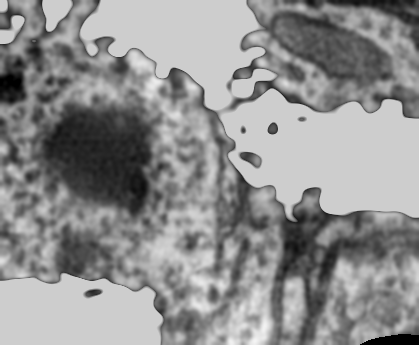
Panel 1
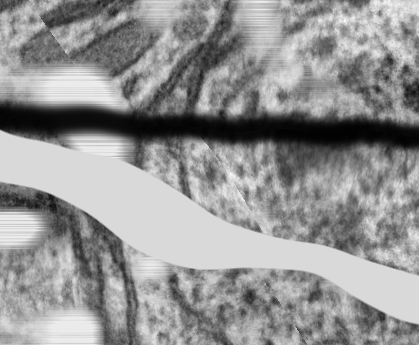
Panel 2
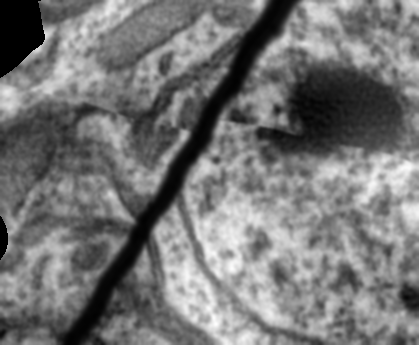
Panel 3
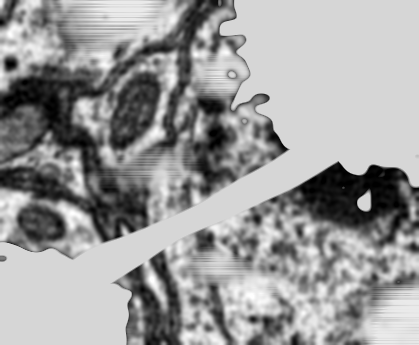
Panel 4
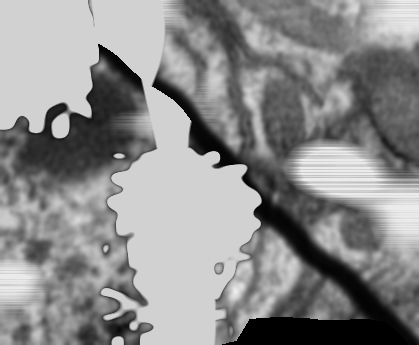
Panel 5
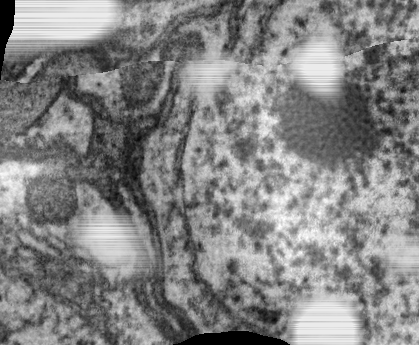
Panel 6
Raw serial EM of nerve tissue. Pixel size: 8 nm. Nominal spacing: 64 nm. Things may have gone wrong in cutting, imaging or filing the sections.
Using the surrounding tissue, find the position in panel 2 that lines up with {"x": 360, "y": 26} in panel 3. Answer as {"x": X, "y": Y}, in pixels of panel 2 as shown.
{"x": 355, "y": 77}

